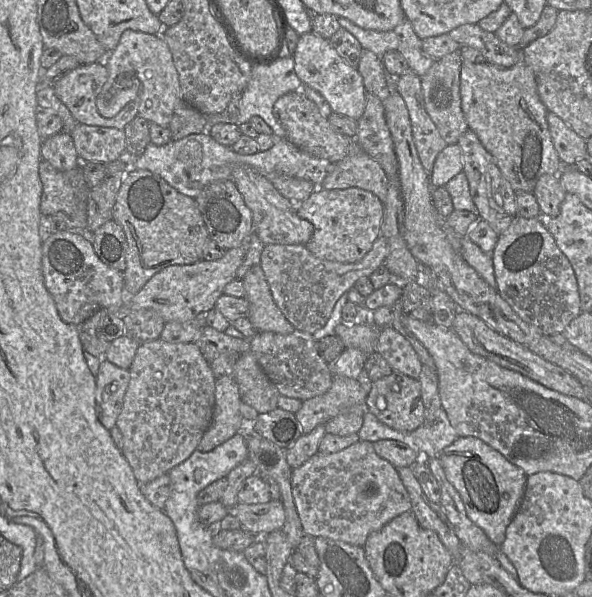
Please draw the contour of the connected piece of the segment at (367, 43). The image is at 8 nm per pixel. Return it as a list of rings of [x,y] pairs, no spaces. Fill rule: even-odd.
[[[344,17],[337,18],[341,27],[349,31],[361,44],[362,48],[382,58],[390,50],[398,50],[399,39],[394,30],[376,31],[361,28]]]

